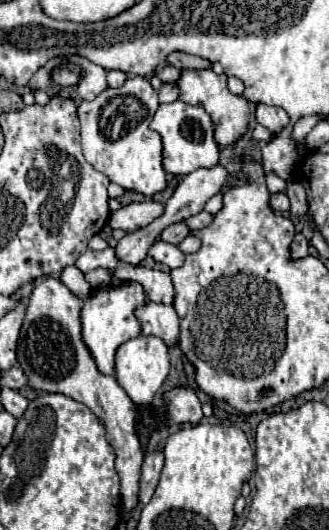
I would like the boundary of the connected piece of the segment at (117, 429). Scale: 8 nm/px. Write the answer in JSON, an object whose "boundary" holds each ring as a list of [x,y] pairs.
{"boundary":[[[48,277],[34,287],[26,317],[20,329],[16,357],[18,367],[28,377],[28,385],[34,391],[44,393],[62,393],[72,399],[86,403],[106,425],[108,439],[116,451],[116,469],[122,479],[120,499],[124,509],[130,513],[138,505],[138,485],[140,485],[140,467],[144,451],[134,433],[136,409],[126,391],[116,383],[114,375],[102,375],[94,363],[94,357],[86,343],[82,341],[80,331],[80,309],[84,299],[74,295],[60,279]]]}

